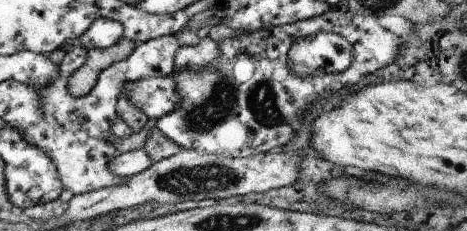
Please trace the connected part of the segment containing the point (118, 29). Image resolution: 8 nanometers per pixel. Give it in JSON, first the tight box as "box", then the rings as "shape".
{"box":[81,17,125,51],"shape":[[[99,17],[81,35],[81,45],[87,51],[90,49],[105,49],[115,45],[124,36],[125,27],[119,21]]]}

